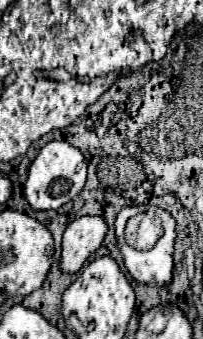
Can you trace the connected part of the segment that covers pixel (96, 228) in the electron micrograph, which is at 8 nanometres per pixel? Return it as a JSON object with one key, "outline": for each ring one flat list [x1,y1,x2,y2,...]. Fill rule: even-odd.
{"outline":[[81,216,73,220,63,234,61,270,75,274,81,270,91,252,99,250,107,234,107,222,103,216]]}

